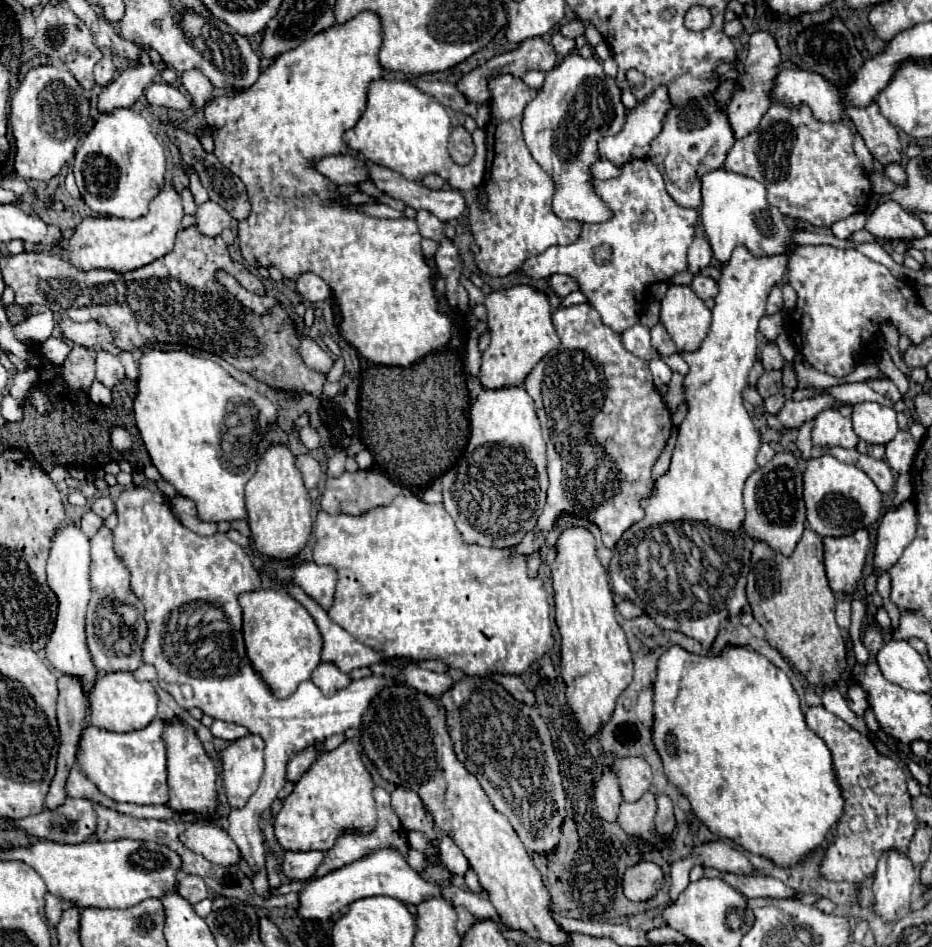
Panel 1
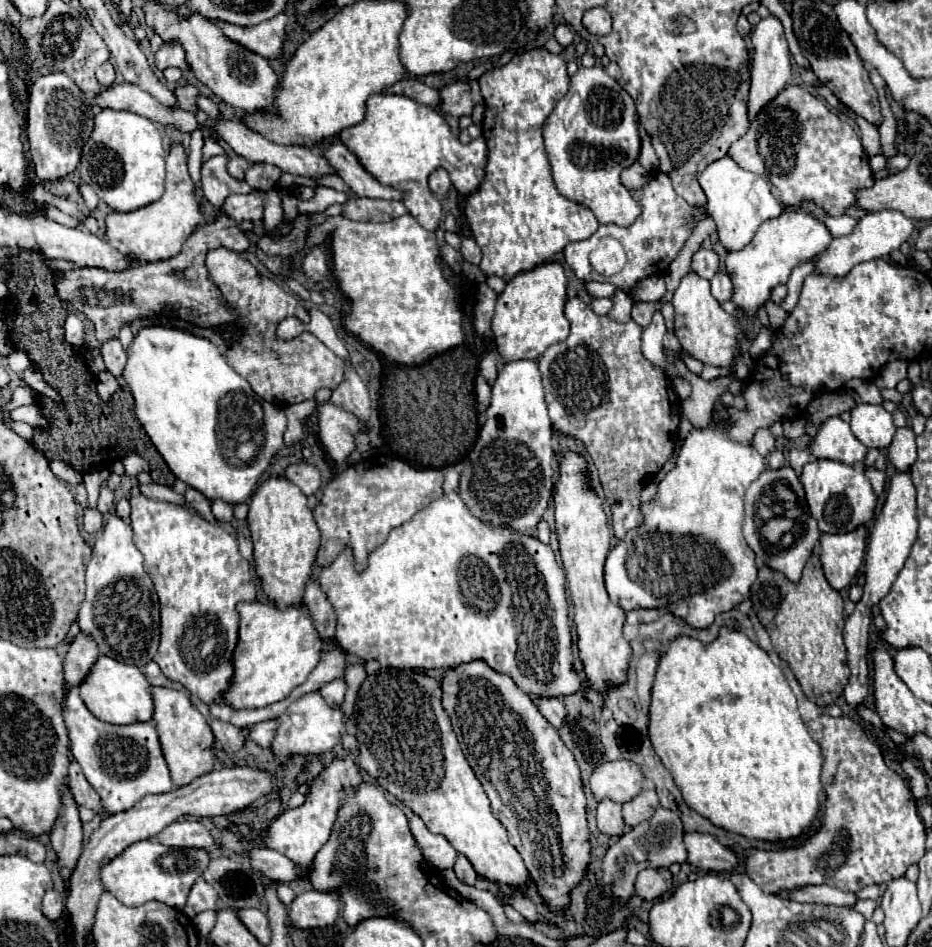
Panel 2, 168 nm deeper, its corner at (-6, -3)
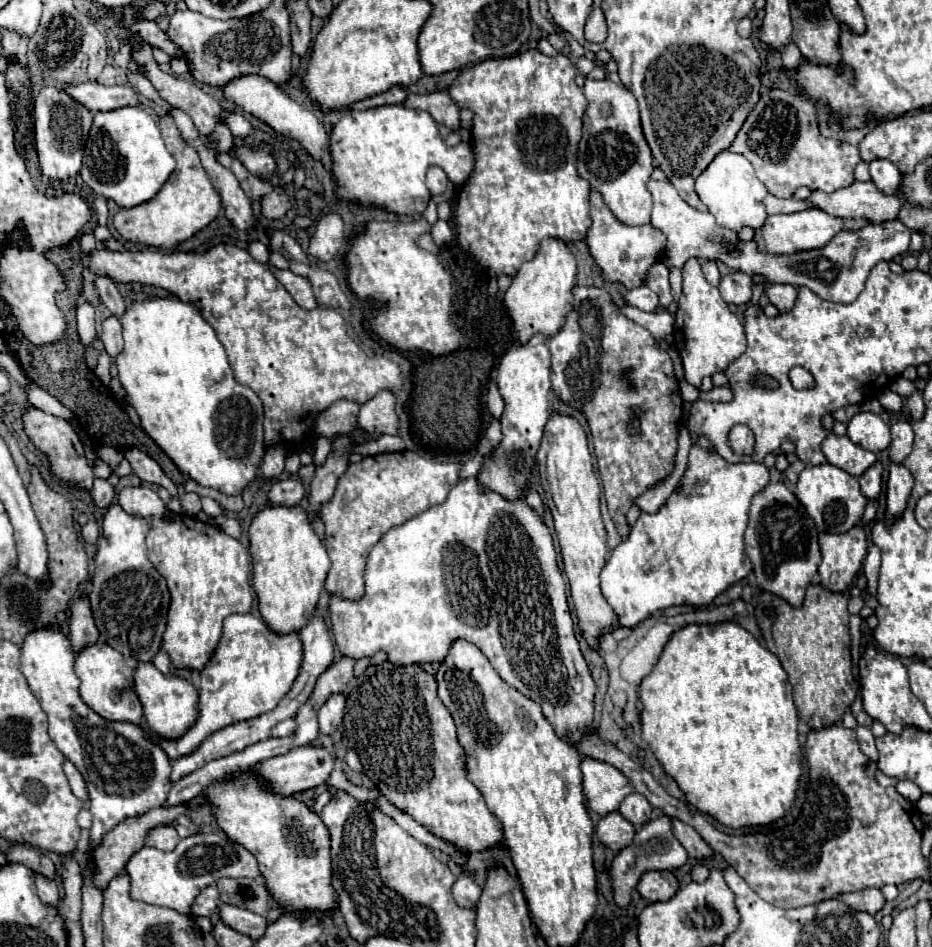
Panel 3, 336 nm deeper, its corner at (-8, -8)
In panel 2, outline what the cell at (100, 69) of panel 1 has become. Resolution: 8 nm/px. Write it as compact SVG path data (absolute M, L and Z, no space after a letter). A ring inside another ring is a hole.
M110 61L102 63L98 69L96 69L96 79L102 87L110 87L114 83L114 67Z

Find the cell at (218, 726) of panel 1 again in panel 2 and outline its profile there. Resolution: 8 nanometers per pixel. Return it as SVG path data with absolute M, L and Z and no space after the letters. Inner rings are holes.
M270 719L270 721L262 721L262 723L256 723L250 727L250 739L256 741L262 749L268 749L274 735L276 735L276 729L278 729L280 721L278 719Z

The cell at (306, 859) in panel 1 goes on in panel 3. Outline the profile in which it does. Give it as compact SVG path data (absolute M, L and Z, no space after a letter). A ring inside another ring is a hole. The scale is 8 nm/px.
M194 834L182 838L182 842L172 852L162 852L150 846L140 848L126 864L124 874L130 876L130 896L146 904L166 906L182 914L190 914L194 898L224 876L246 876L260 878L260 866L256 858L240 844L230 842L220 834Z

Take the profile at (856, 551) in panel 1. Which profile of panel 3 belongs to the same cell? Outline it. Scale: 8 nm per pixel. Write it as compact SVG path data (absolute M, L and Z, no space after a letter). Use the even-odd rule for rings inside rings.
M858 526L846 534L820 534L820 550L820 584L832 592L842 592L862 568L868 552L867 534Z

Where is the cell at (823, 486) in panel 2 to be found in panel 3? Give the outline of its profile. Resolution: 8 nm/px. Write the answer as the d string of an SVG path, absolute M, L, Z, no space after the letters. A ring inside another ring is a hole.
M820 464L820 466L808 466L800 472L798 484L796 484L796 496L806 508L808 516L814 520L816 528L820 532L828 534L844 534L850 528L854 528L868 504L868 498L862 494L858 480L848 474L846 470L832 466L832 464Z

